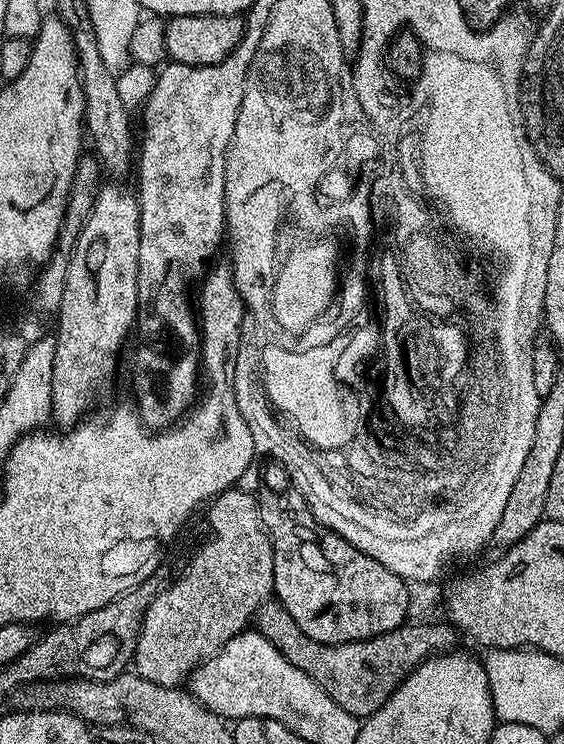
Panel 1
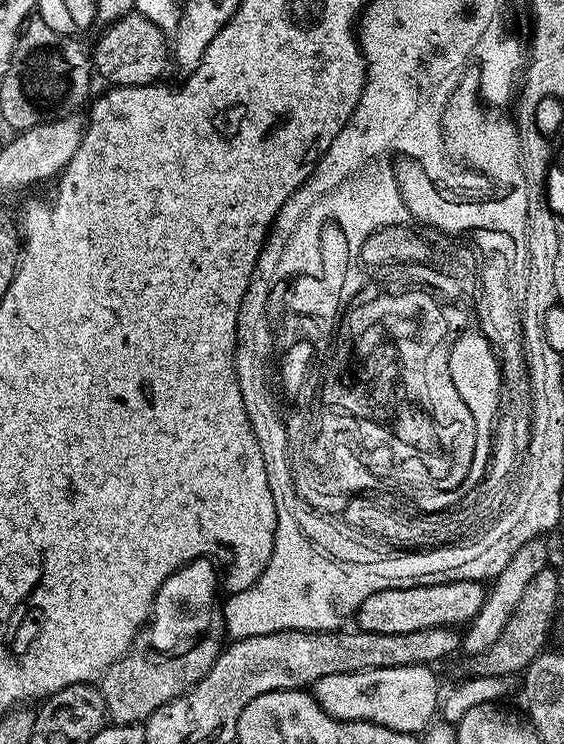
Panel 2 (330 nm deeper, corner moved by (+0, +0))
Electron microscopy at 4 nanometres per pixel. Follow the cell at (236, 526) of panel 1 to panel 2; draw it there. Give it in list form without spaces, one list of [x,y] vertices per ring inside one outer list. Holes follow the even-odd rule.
[[[209,638],[197,639],[196,643],[177,656],[168,656],[165,652],[145,651],[145,656],[129,654],[114,662],[98,681],[102,698],[106,702],[108,719],[113,724],[139,724],[147,720],[158,706],[183,696],[214,666],[220,657],[222,644]]]

